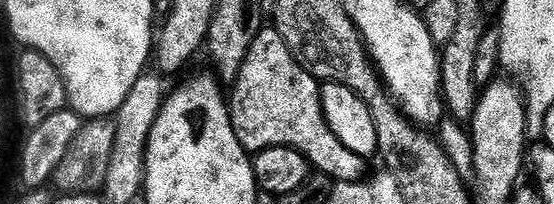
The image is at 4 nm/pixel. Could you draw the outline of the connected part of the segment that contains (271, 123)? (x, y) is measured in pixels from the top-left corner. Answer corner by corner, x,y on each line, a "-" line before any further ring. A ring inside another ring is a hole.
272,25
261,26
254,37
254,45
250,45
250,53
236,79
233,93
230,93
230,110
232,124
236,130
238,141
245,151
255,153
267,147
292,147
304,154
305,159
317,172
326,174
333,181
355,182
365,178
365,156
350,153
342,141
330,129
324,116
324,106
320,100
321,84
315,75
304,66
303,62
291,51
284,35

